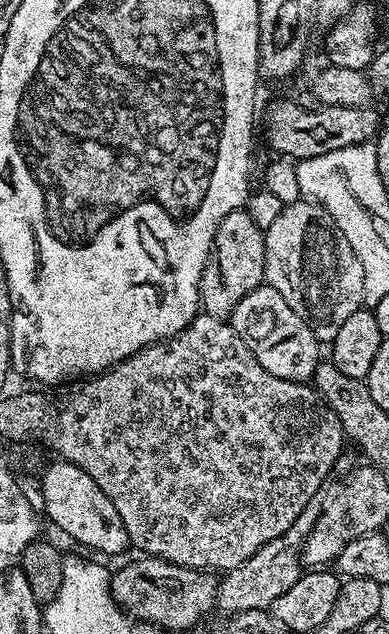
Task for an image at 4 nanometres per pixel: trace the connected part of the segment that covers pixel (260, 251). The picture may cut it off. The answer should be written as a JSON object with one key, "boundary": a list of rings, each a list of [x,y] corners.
{"boundary":[[[245,207],[231,211],[231,215],[223,215],[223,223],[219,223],[215,238],[215,259],[205,264],[201,276],[200,308],[213,317],[229,319],[232,309],[251,290],[257,289],[265,281],[265,230],[255,225]]]}

